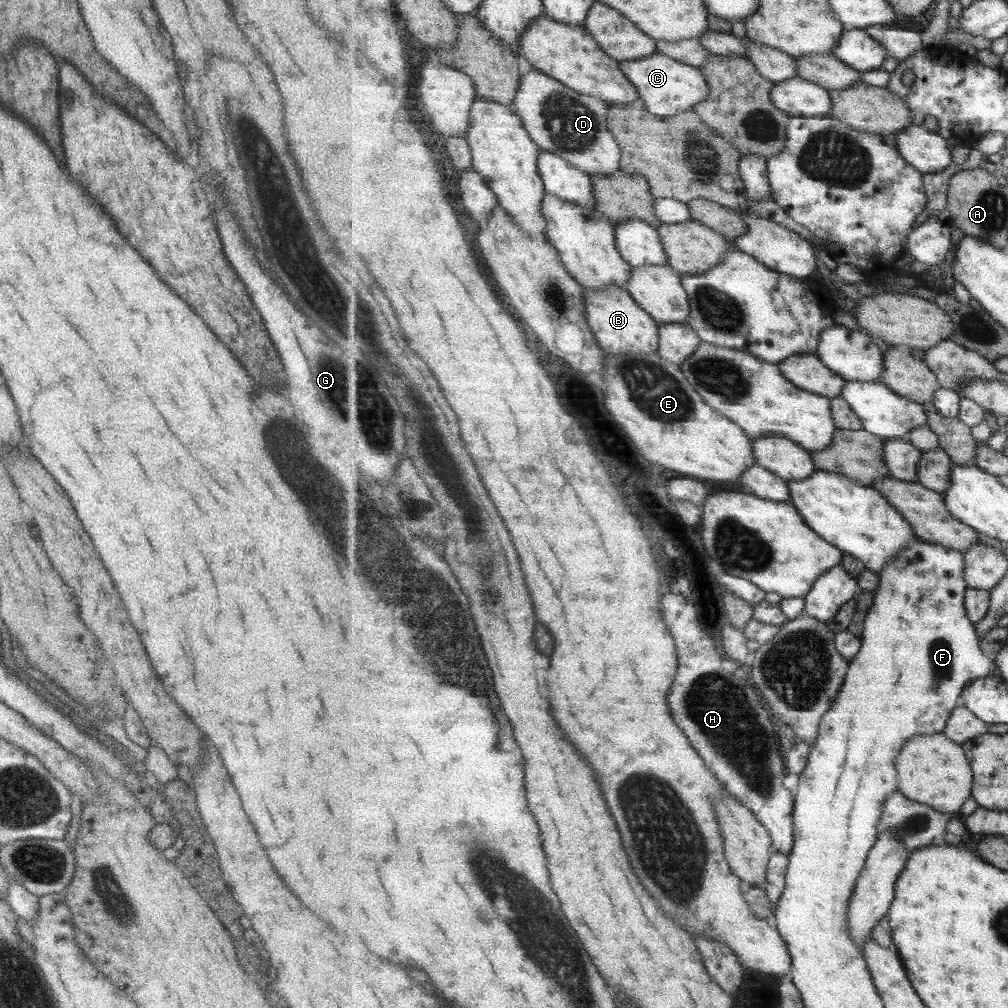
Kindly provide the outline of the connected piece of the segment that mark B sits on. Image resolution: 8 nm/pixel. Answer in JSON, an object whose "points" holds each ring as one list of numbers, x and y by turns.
{"points":[[619,285,604,289,584,288,586,320,602,349,609,355,619,353,649,354,659,350,658,322,631,296,630,291]]}

